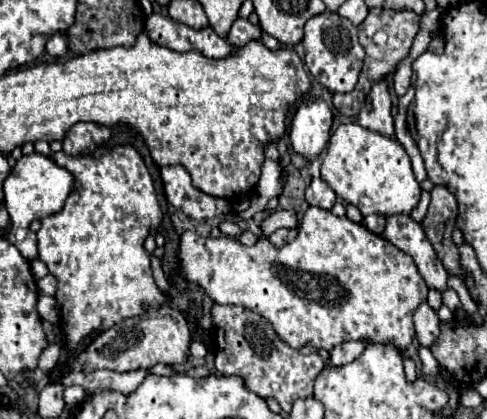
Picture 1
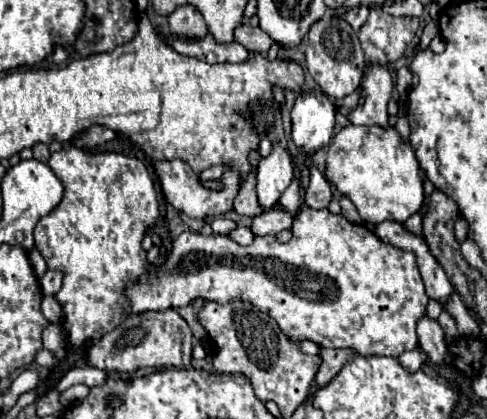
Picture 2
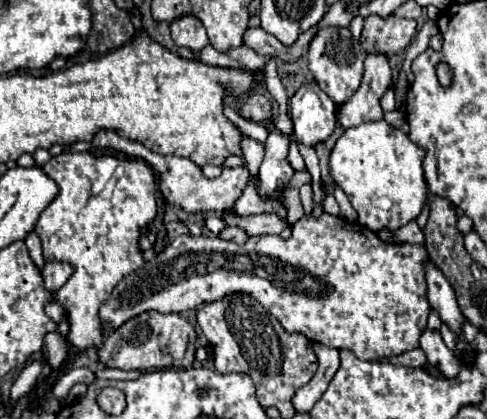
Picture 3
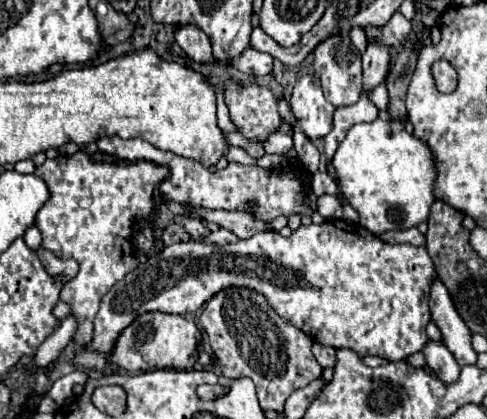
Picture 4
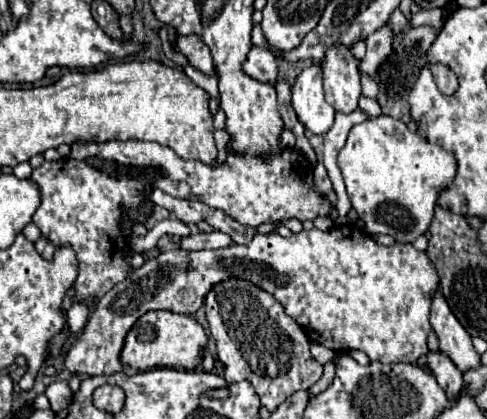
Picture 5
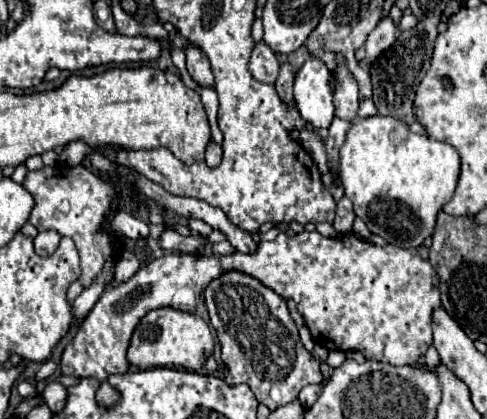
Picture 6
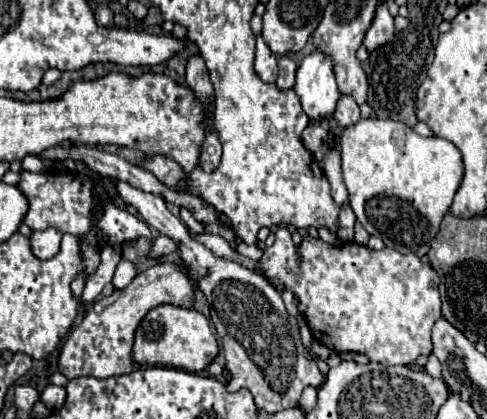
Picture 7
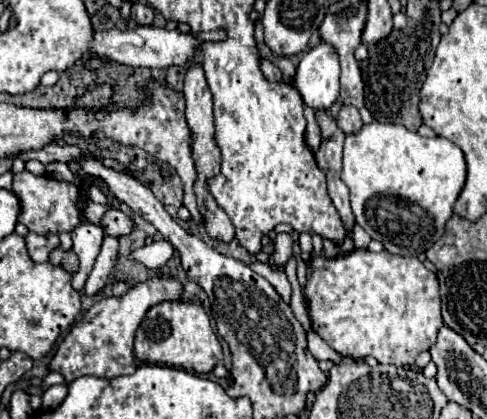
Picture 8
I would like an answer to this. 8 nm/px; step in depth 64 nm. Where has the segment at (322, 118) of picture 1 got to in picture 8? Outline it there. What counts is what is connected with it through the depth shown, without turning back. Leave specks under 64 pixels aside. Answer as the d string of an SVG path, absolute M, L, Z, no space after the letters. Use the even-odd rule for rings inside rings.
M320 42L316 48L308 50L298 64L294 86L300 92L304 104L318 110L330 110L340 94L340 66L336 50Z

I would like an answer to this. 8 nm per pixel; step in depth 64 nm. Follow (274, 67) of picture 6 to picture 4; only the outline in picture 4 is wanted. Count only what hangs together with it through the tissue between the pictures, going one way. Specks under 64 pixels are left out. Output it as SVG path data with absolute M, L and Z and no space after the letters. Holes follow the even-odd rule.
M246 48L240 56L232 58L230 64L246 74L254 74L254 76L266 76L272 74L272 56L258 52L254 48Z

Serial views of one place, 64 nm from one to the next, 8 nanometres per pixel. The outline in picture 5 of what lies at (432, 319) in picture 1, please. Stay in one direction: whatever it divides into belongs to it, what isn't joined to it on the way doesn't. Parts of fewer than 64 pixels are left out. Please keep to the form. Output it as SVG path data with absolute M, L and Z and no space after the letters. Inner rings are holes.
M428 352L428 366L432 370L432 374L436 376L438 384L442 386L442 390L448 396L456 396L456 394L464 394L464 380L462 380L462 372L456 368L456 364L452 364L452 360L448 360L448 356L444 356L444 352Z

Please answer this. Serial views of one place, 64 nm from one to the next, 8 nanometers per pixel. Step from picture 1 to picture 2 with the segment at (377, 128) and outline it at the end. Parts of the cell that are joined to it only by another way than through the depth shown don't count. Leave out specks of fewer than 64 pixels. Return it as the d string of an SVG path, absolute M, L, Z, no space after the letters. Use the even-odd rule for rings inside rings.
M372 64L362 80L362 100L360 104L348 114L352 124L362 126L380 126L390 128L388 124L388 100L392 98L394 82L388 74L386 66Z

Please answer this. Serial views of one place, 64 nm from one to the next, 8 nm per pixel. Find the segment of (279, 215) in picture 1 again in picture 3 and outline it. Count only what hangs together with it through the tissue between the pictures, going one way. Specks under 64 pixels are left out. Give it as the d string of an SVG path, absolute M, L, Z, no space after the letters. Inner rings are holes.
M230 214L224 216L228 226L240 226L248 232L248 236L260 236L260 234L280 234L286 228L286 220L278 214L258 214L258 216L238 216Z

